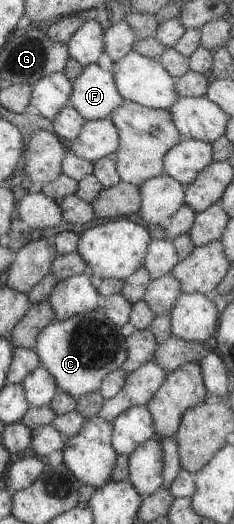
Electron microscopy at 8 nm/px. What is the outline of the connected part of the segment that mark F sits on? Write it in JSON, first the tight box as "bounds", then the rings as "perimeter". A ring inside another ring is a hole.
{"bounds":[67,64,124,120],"perimeter":[[[90,64],[71,81],[67,105],[73,107],[83,120],[101,120],[124,100],[118,95],[111,71]]]}

